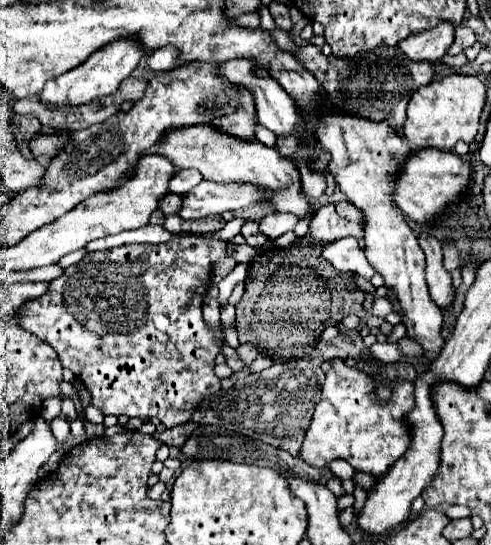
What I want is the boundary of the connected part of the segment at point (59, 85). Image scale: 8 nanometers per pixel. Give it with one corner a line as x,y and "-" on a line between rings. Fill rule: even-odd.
119,39
115,43
109,43
107,47
95,51
91,59
87,59
83,65
75,67
75,71
67,71
67,75
59,75
59,79
51,79
51,83
43,87
39,99
49,107
59,107
59,105
83,105
99,97
113,95
119,89
119,83
127,79
131,71
139,65
143,55
145,51
143,47
139,47
139,41
135,39

